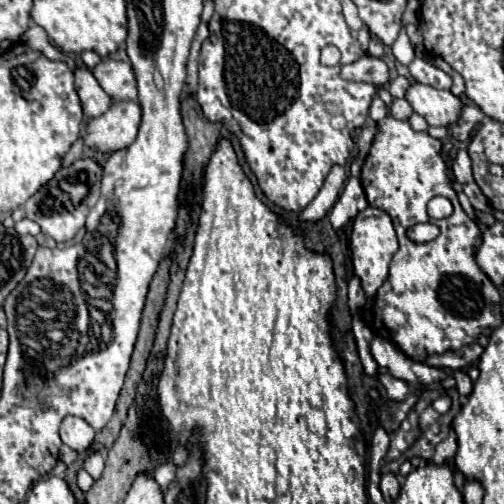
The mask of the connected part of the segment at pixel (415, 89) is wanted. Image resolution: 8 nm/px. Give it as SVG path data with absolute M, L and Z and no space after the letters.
M412 81L412 85L408 87L406 101L418 115L422 115L428 121L428 125L444 125L444 127L456 121L462 107L462 101L450 91L438 91L418 81Z

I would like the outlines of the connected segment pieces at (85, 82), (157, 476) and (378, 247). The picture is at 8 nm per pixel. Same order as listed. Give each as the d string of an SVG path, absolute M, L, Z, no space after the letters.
M76 67L74 83L76 83L78 97L84 105L86 117L100 117L104 111L108 111L108 107L112 105L112 99L104 93L104 89L100 87L100 83L96 81L90 69Z
M168 460L158 466L154 473L154 479L160 485L163 492L168 489L168 486L175 479L176 476L176 466L171 460Z
M366 207L360 211L354 219L352 225L352 239L350 239L350 249L352 249L352 263L354 263L354 273L362 279L362 287L368 297L374 297L376 291L382 287L384 279L388 279L388 267L398 251L398 239L396 231L392 227L392 219L386 211L376 209L376 207Z

